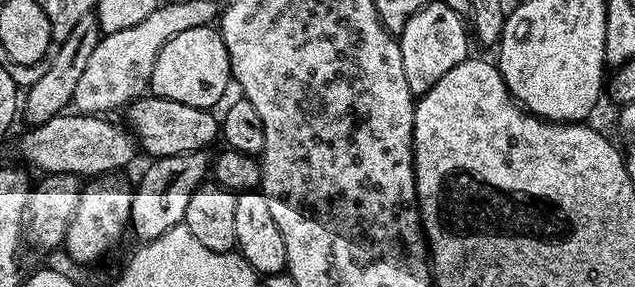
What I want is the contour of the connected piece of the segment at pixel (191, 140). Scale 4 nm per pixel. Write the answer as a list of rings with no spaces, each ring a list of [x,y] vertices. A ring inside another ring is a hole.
[[[155,96],[137,98],[127,107],[127,125],[134,135],[139,149],[152,158],[178,156],[182,152],[208,150],[212,141],[220,138],[220,118],[211,109],[203,110],[190,104],[178,104],[178,100],[166,100]]]

